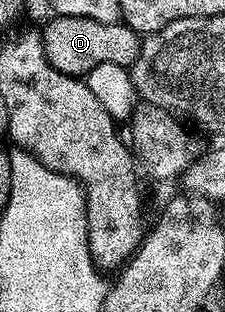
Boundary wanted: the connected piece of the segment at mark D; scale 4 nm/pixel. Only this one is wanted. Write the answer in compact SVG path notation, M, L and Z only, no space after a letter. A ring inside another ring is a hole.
M53 16L51 22L41 30L45 57L49 65L61 74L81 78L87 75L98 63L116 63L130 68L139 55L142 37L130 25L117 21L102 24L90 18L78 16Z

